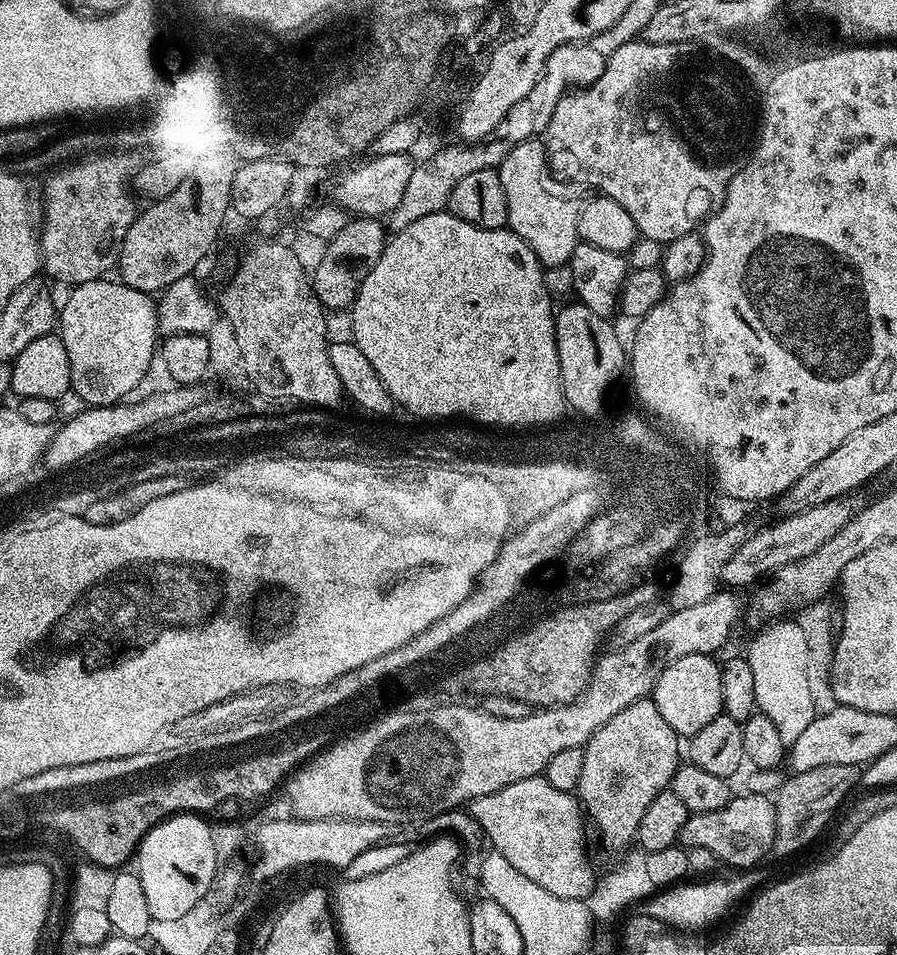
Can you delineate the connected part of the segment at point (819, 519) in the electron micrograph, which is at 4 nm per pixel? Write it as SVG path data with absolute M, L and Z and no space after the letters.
M841 498L822 502L813 508L785 515L780 518L784 520L778 521L777 524L768 524L757 532L755 529L723 567L721 581L729 589L741 590L740 588L746 587L747 584L755 585L771 577L790 562L798 562L798 558L806 558L806 554L814 554L814 550L818 550L822 542L830 542L830 538L834 538L834 534L838 534L838 530L842 530L842 526L850 522L854 511L854 505L850 501L851 499Z

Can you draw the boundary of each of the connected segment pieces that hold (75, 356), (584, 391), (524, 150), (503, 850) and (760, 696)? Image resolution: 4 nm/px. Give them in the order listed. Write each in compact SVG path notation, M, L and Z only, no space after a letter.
M101 278L82 282L71 289L58 312L58 335L66 346L70 358L71 391L77 392L88 406L115 404L123 401L148 372L152 360L158 356L158 333L160 323L156 317L157 301L149 293L139 292L116 278Z
M568 302L563 305L564 309L559 309L556 312L556 345L558 346L558 366L560 367L560 381L562 382L562 390L564 391L564 403L567 405L569 409L572 408L576 412L581 412L584 416L594 416L590 418L596 418L600 411L604 408L604 399L608 396L608 391L612 388L612 383L615 382L616 379L619 378L620 375L625 375L626 372L626 344L620 341L620 336L618 333L612 329L612 320L605 318L603 316L599 316L598 314L594 314L594 310L590 310L586 305L579 302Z
M533 138L514 146L510 154L500 163L498 169L502 190L506 190L507 227L515 236L522 238L530 250L539 258L541 265L549 268L567 265L574 254L574 246L580 240L578 234L578 214L580 204L567 200L548 189L544 181L546 153L543 143Z
M541 774L502 786L502 790L494 790L494 794L482 794L482 798L471 800L466 811L480 827L483 839L489 840L494 851L502 854L502 858L506 858L514 870L526 874L530 882L538 882L542 890L550 890L550 894L567 900L584 900L591 895L594 879L592 868L588 865L588 852L584 849L586 817L579 799L573 793L554 790L554 786L550 786L550 782Z
M793 619L779 621L774 628L756 637L746 649L753 671L757 709L762 711L778 730L794 730L794 714L810 714L813 704L807 679L808 651L805 635Z

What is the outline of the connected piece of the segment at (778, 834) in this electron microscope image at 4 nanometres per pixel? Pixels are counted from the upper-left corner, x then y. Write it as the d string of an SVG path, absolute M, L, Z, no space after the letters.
M835 763L793 773L775 795L775 853L788 856L808 845L829 822L844 796L861 781L861 767Z

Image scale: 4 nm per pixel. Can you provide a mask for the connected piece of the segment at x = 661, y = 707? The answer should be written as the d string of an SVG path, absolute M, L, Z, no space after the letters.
M702 654L678 658L673 664L665 666L652 687L650 698L654 706L658 706L658 714L666 718L666 726L670 726L670 730L674 730L677 737L691 738L723 713L722 674L720 664L714 661L712 656Z

